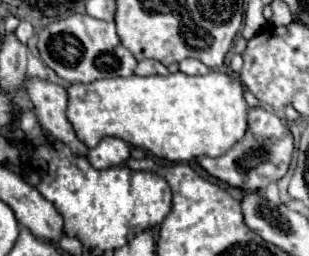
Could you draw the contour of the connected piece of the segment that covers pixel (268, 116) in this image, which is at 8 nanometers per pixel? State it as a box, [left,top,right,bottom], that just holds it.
[200,108,292,192]

